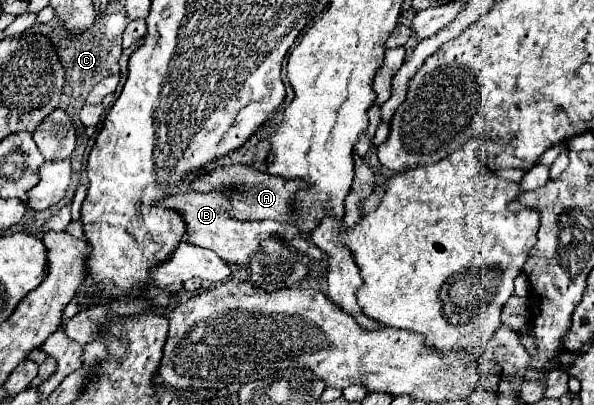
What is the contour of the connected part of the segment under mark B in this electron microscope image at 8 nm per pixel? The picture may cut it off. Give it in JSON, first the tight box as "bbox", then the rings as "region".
{"bbox":[159,191,299,265],"region":[[[175,191],[169,197],[161,199],[159,207],[175,209],[183,217],[185,229],[187,229],[187,243],[193,243],[197,247],[205,247],[205,249],[215,251],[225,263],[247,265],[251,257],[261,255],[261,241],[263,239],[275,235],[275,237],[281,237],[285,241],[289,241],[299,233],[297,227],[293,227],[289,223],[279,223],[279,221],[271,221],[271,219],[239,221],[239,219],[229,217],[229,213],[227,213],[227,207],[229,207],[227,195],[217,193],[217,191],[205,193],[205,195],[199,195],[199,193],[193,193],[193,191],[189,191],[189,193]]]}

